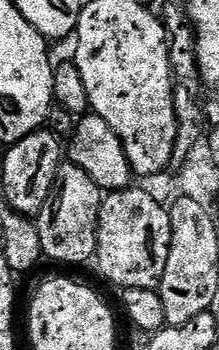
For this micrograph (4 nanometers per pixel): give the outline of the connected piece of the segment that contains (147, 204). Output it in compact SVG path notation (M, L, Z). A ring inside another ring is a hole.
M138 186L123 188L119 192L109 192L103 197L103 205L99 211L99 237L95 260L99 264L99 272L119 290L126 288L158 289L161 278L165 274L165 262L169 262L169 242L171 241L171 213L163 208L147 192Z

